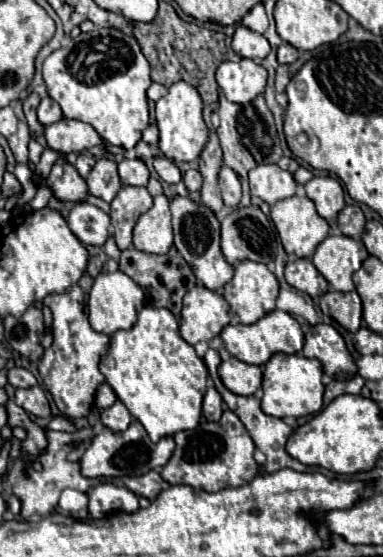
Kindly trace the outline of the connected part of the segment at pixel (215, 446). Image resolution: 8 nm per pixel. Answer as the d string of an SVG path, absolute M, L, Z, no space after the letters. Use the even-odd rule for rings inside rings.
M228 408L218 422L204 422L194 428L194 450L192 432L178 432L174 434L174 440L176 448L172 452L172 458L162 468L162 478L168 484L188 484L206 492L218 492L228 486L242 486L258 474L258 464L252 456L254 442L240 418Z

